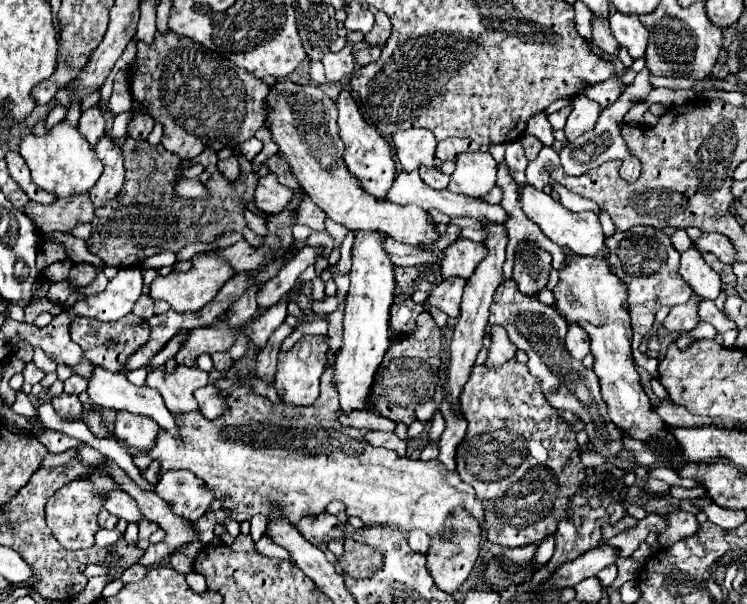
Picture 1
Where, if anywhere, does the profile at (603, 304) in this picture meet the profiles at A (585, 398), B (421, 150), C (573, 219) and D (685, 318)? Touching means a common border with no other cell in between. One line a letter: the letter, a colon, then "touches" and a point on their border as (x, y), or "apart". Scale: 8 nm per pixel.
A: touches (604, 401)
B: apart
C: touches (588, 256)
D: apart

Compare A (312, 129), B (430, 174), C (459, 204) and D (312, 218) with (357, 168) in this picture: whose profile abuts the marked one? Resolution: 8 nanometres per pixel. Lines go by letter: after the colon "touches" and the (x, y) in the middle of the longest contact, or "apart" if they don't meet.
A: touches (345, 162)
B: apart
C: touches (390, 185)
D: apart

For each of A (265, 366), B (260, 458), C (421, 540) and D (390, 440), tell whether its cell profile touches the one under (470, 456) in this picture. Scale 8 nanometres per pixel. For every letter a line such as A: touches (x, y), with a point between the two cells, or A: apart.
A: apart
B: touches (474, 494)
C: apart
D: apart

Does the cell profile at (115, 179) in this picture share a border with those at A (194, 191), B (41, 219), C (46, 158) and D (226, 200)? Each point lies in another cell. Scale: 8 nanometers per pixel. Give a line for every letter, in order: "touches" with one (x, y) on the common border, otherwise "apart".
A: apart
B: touches (91, 200)
C: touches (102, 167)
D: touches (123, 182)

